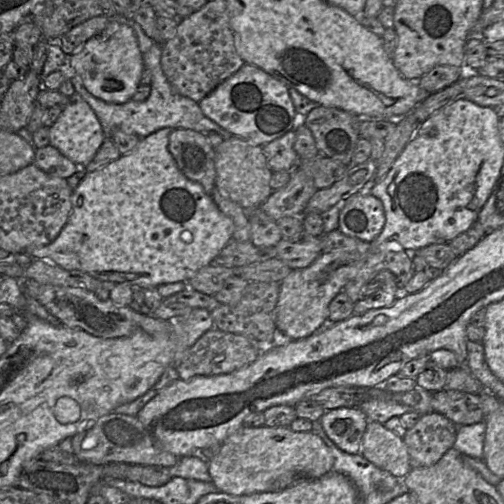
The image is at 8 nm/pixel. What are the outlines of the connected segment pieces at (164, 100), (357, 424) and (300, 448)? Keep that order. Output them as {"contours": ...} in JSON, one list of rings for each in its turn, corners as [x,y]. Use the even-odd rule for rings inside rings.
{"contours":[[[[156,42],[153,43],[147,52],[143,53],[144,67],[152,73],[150,95],[144,101],[129,100],[123,104],[107,103],[90,94],[81,80],[72,71],[68,71],[66,79],[72,82],[75,92],[93,109],[107,138],[110,138],[112,133],[117,130],[144,138],[162,128],[180,128],[191,129],[202,133],[218,133],[223,138],[232,136],[225,132],[218,124],[204,116],[196,101],[182,96],[173,90],[162,70],[161,53],[162,43]]],[[[360,407],[329,409],[318,420],[326,436],[342,451],[358,454],[369,419]]],[[[242,426],[221,443],[219,453],[208,461],[211,482],[230,495],[279,492],[300,479],[316,479],[332,470],[329,448],[313,431],[296,432],[288,426]]]]}

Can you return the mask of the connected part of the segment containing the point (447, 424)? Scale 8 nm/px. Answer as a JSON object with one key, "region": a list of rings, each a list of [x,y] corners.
{"region":[[[431,412],[419,417],[418,422],[407,429],[402,438],[411,468],[436,464],[456,440],[457,426],[444,415]]]}

